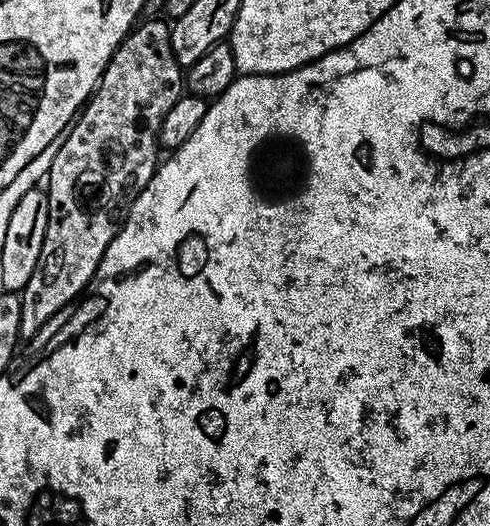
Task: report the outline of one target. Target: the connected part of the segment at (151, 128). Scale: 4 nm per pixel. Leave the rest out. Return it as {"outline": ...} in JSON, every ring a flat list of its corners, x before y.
{"outline":[[166,20,163,21,147,21,136,24,117,47,117,51,112,55,111,62,107,65,107,70,103,73,103,78,99,80,99,84,94,93,91,94,86,105,83,106,81,112,76,116,73,124,66,130,61,147,57,151,57,159,53,159,53,167,48,171,45,178,45,192,47,195,47,226,45,227,45,243,41,243,41,259,39,266,33,271,33,275,29,275,29,283,21,291,20,301,22,303,21,323,19,324,20,336,27,340,35,336,41,327,55,314,57,314,65,305,70,306,86,290,87,284,93,279,93,275,97,271,97,267,101,263,101,259,105,255,105,247,109,247,109,243,115,237,117,228,117,217,115,221,115,212,119,209,119,204,123,200,126,202,132,195,143,190,149,183,149,179,153,179,155,170,160,164,161,146,157,136,161,123,165,119,165,115,169,111,169,107,173,107,173,103,177,103,179,97,185,93,185,73,177,63,177,59,173,55,173,47,171,46,171,25]]}

